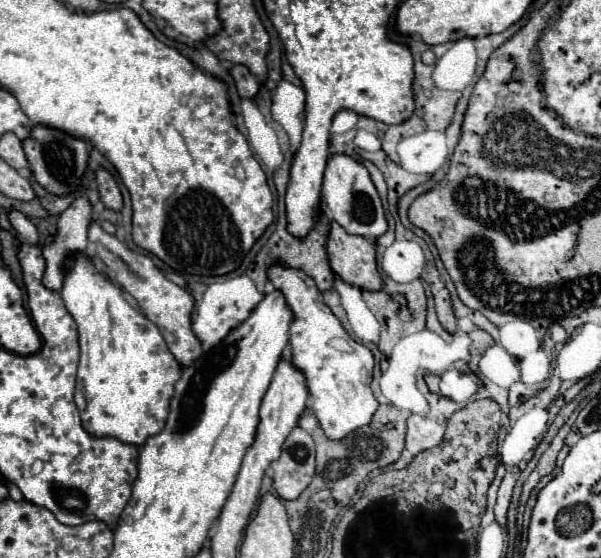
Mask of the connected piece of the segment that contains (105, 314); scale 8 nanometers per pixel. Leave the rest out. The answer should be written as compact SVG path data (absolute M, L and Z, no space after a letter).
M77 255L73 271L65 275L65 283L61 287L61 297L67 305L67 311L77 323L79 329L79 345L81 345L81 359L77 369L77 389L75 389L75 405L81 413L83 427L97 435L97 437L115 437L123 443L143 445L147 437L159 433L165 427L169 401L173 397L173 387L181 377L181 365L173 359L163 335L159 333L157 325L145 319L145 315L137 313L103 273L99 273L87 257Z

